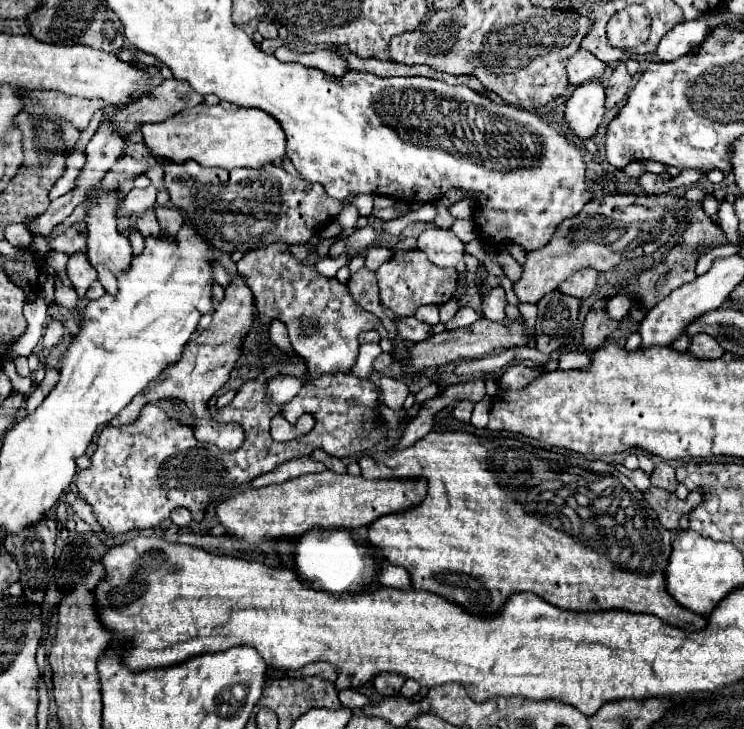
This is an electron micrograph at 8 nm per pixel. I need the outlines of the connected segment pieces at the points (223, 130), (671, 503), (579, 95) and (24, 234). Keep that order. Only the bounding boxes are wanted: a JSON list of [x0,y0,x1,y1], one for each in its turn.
[[142,103,286,169],[642,487,704,531],[564,81,604,141],[6,224,32,249]]

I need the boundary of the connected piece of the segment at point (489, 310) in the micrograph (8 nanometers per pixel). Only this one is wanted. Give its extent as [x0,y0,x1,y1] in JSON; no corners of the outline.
[482,286,507,323]

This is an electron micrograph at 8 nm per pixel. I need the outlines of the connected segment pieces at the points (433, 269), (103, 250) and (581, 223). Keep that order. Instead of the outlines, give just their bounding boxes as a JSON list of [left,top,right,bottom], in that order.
[[376,249,458,317],[88,185,132,295],[514,195,676,303]]

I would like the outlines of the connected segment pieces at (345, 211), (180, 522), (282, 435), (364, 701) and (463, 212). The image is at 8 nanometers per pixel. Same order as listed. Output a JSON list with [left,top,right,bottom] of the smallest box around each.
[[332,203,360,231],[170,508,192,527],[272,413,314,441],[340,689,372,709],[450,199,470,219]]

